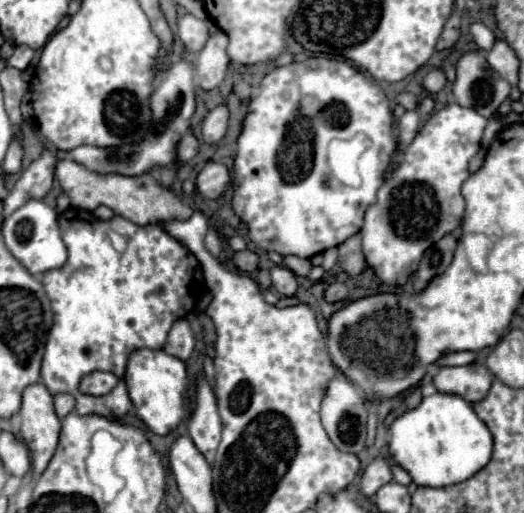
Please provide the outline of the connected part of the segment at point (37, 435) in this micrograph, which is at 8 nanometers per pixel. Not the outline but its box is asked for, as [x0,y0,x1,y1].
[19,383,61,473]

